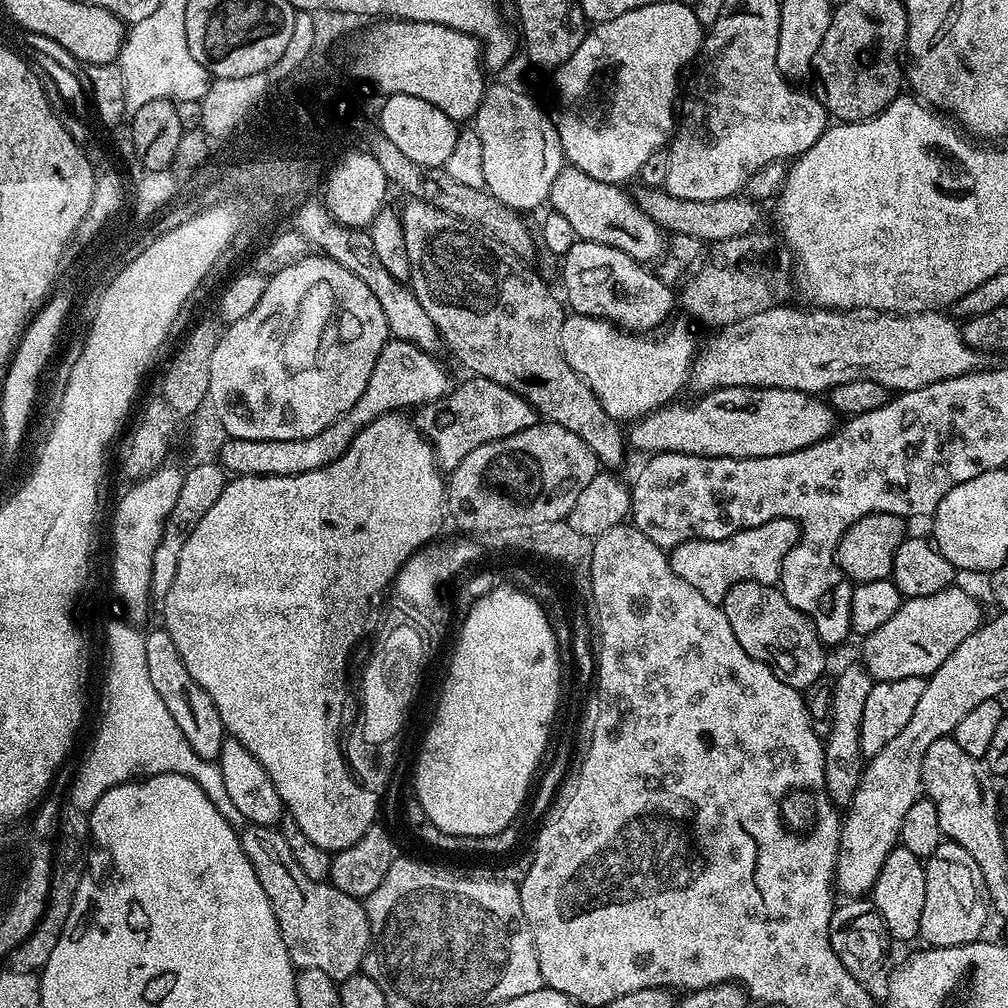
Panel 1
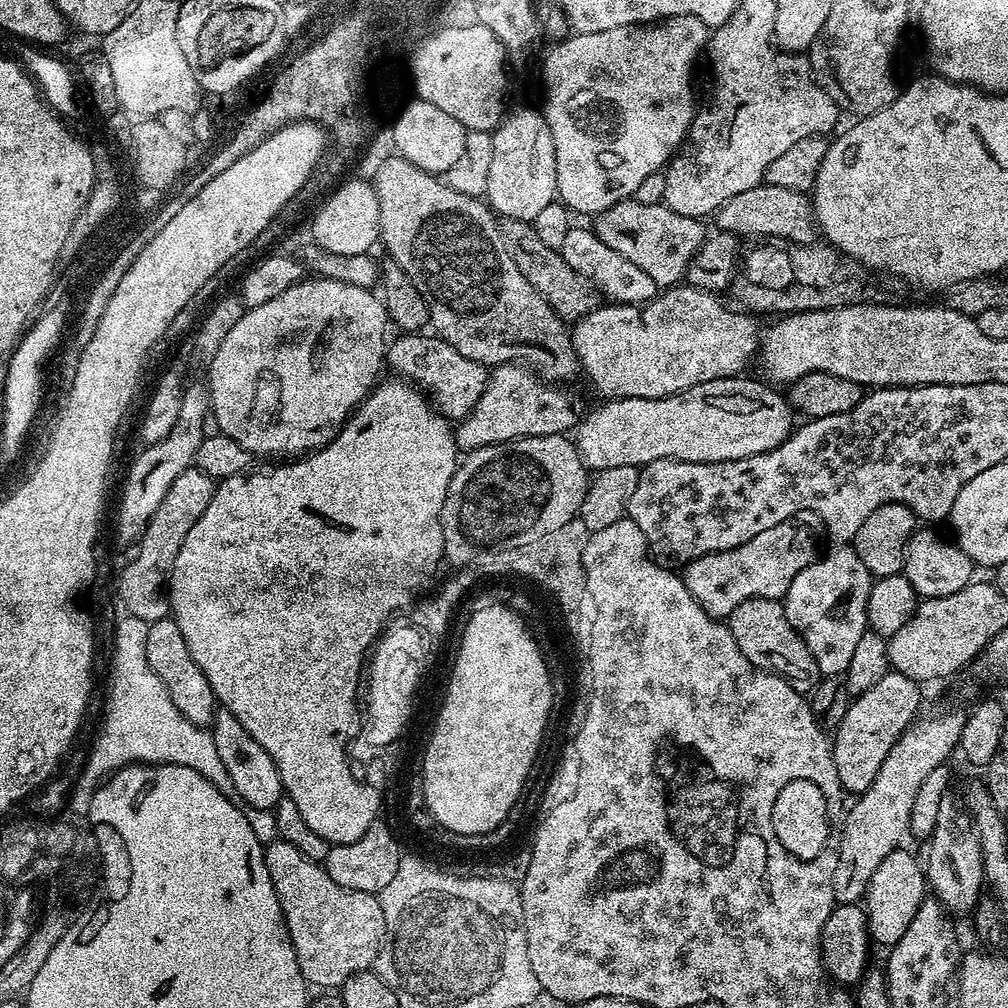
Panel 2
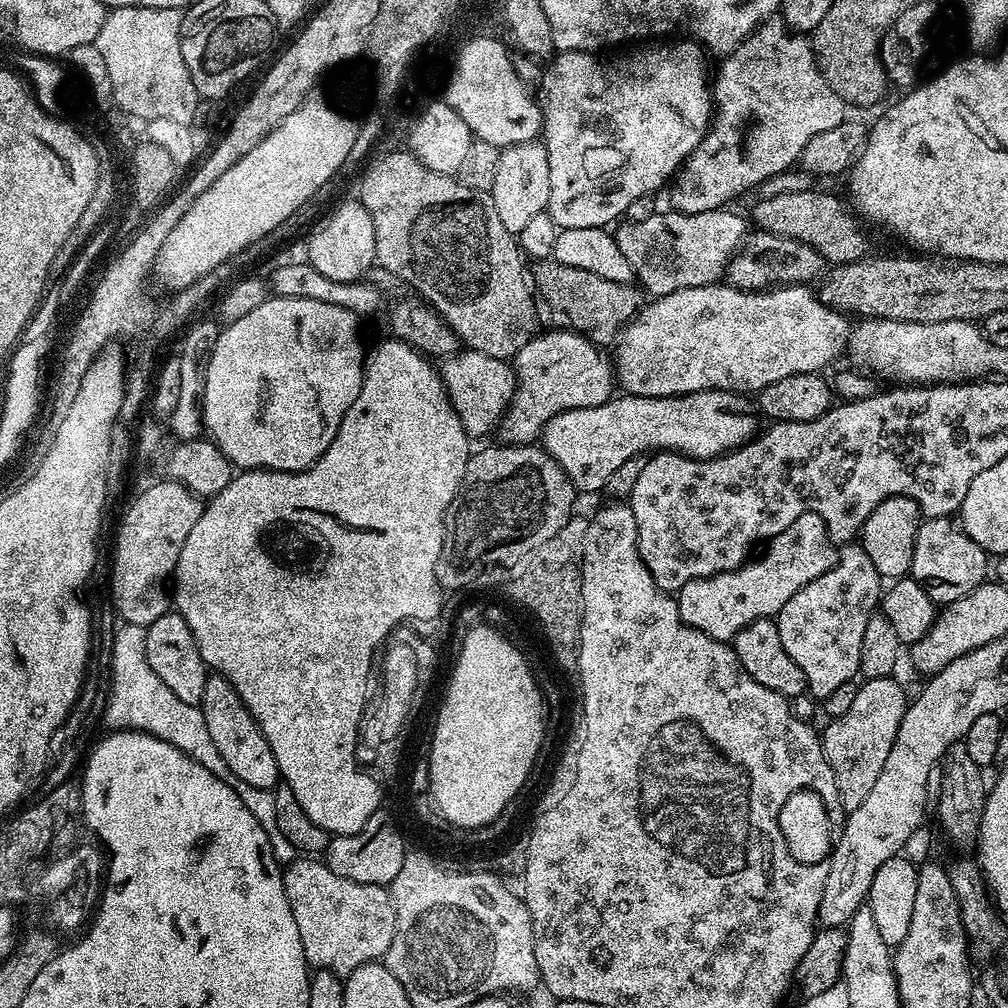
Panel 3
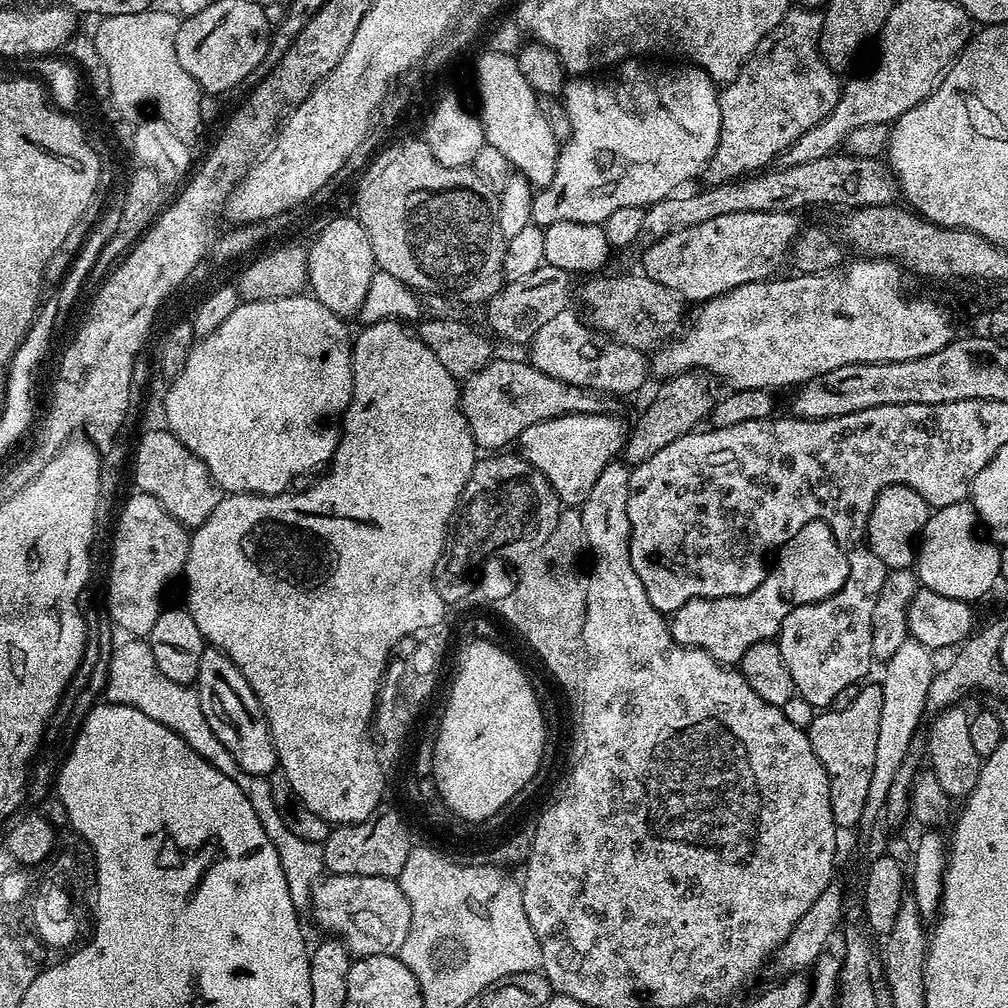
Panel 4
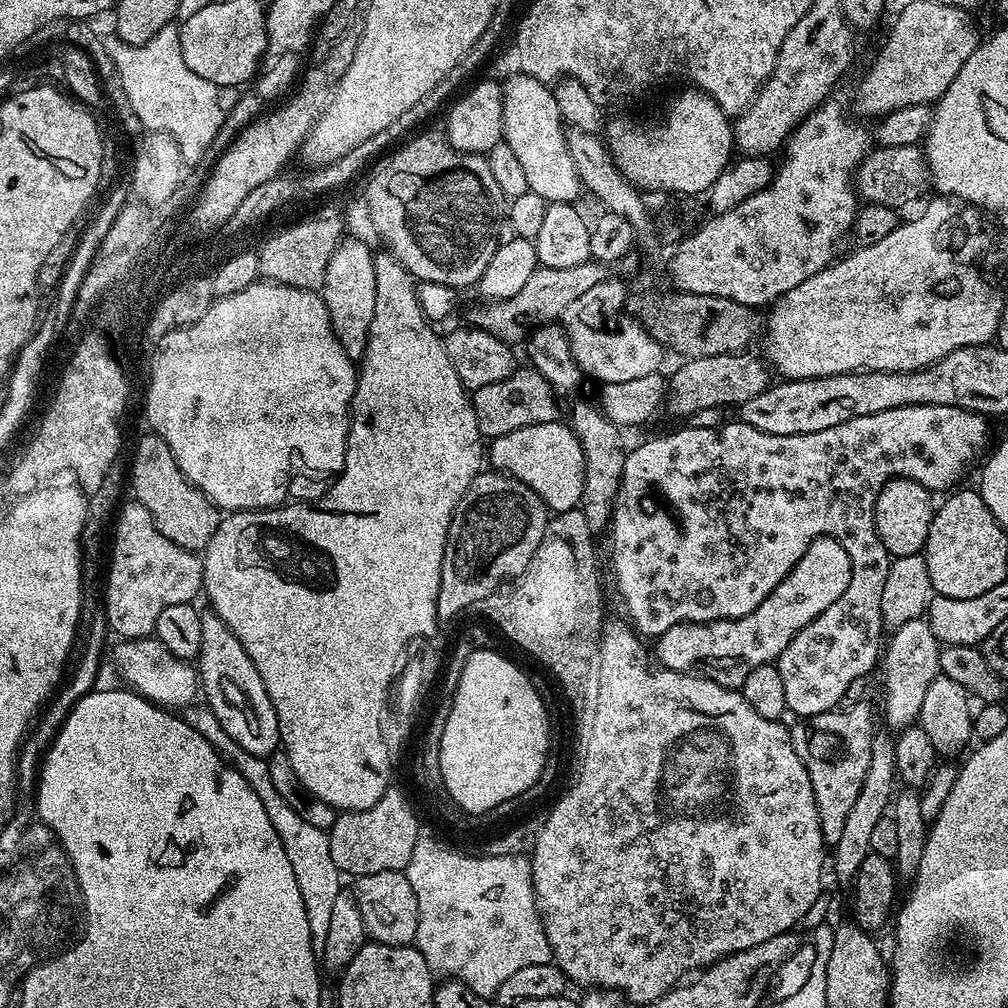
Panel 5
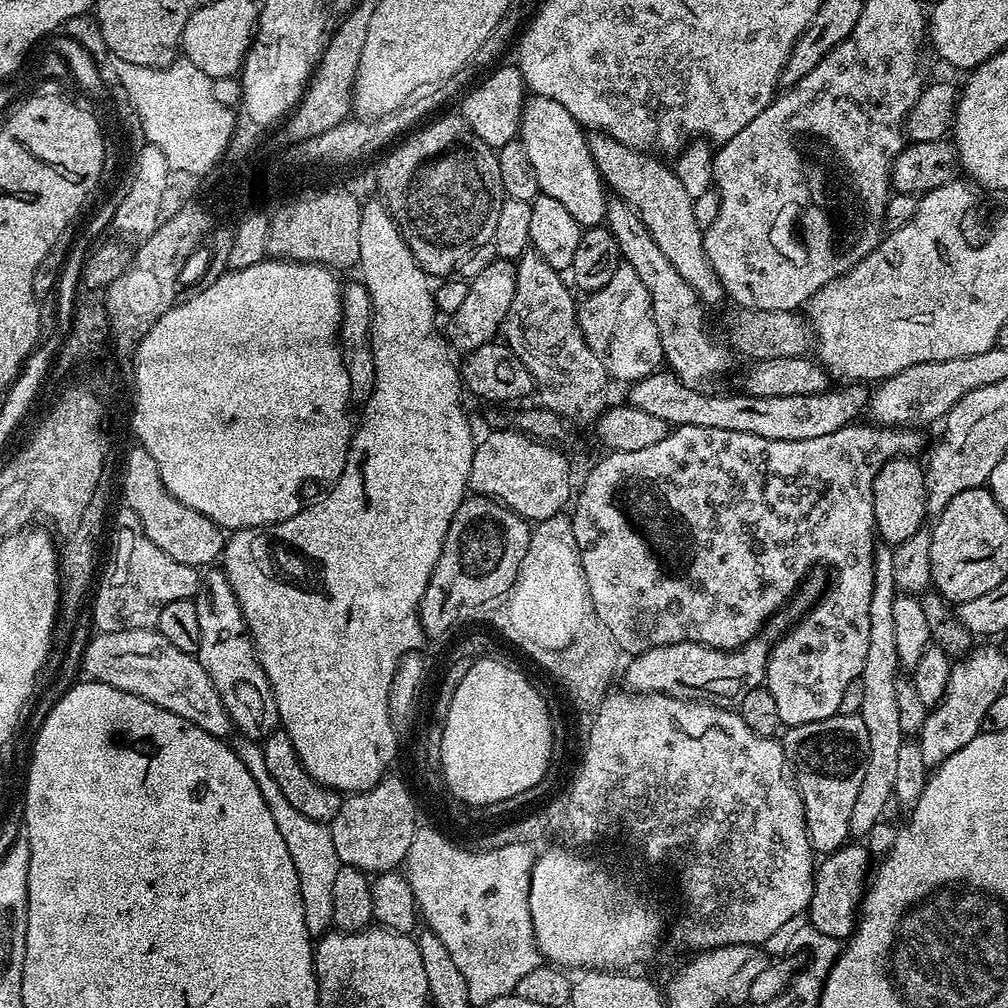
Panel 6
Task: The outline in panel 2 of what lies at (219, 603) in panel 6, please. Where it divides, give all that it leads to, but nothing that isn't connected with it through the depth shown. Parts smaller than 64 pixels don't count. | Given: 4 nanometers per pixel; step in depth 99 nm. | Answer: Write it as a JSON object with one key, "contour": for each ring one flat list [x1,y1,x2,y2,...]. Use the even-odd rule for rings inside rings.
{"contour":[[223,710,217,711,212,718,210,731,214,738,214,747,222,757,222,766,226,766,226,774,230,774,230,782,234,782,234,790,241,805,249,809,258,810,275,809,280,797,284,795,282,778,278,774,278,766,274,766,274,758,250,738,250,733,234,718,234,714]]}

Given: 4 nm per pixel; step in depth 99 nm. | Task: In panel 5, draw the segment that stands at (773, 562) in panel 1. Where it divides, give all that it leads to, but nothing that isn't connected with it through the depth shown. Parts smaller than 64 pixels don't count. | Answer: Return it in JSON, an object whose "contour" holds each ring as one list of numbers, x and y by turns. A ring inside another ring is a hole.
{"contour":[[819,536,817,540,810,542,810,546,804,551,802,558,798,558,790,574,786,574,786,578,782,578,782,582,778,582,778,586,774,586,772,593,757,608,750,610,750,614,737,620,715,620,705,624,675,624,670,626,670,630,655,637,655,663,661,668,669,668,675,672,691,672,706,676,724,688,739,689,752,668,779,661,782,650,790,646,792,639,811,620,818,618,822,610,830,610,830,606,834,606,834,602,842,598,846,586,850,586,851,573,850,554,846,554,846,550,842,550,842,546,834,538]]}

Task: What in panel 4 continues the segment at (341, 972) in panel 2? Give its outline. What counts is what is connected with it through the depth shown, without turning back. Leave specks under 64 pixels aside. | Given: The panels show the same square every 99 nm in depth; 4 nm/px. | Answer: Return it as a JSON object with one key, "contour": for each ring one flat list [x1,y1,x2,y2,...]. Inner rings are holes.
{"contour":[[327,875,315,885,310,893,310,912,313,912,314,918,320,927,330,931,327,933,343,939,349,952,356,958,372,957,374,954,397,955,402,948,403,942,406,942,406,934,410,934,410,902,406,898,406,894,402,892,399,881,395,877,382,875]]}

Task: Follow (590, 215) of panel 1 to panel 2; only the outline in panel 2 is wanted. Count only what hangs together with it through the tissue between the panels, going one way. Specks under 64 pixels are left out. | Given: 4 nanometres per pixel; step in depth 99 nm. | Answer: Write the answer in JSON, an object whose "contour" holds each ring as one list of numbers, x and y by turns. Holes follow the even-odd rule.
{"contour":[[629,198,599,213,594,220,594,231,610,250,634,262,634,266,654,278,657,286,667,290,687,277,690,262,700,253,706,239,706,231,700,224,703,223,697,217,674,214,664,203,646,206]]}

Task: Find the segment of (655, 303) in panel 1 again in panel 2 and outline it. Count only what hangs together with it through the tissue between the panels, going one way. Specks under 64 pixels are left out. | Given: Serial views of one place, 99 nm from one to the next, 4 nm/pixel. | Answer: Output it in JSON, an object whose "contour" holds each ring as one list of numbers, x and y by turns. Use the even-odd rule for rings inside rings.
{"contour":[[573,226,570,234,566,234,566,242,562,242,560,253,566,258,566,262,573,270,587,280,589,285,597,293,605,297,605,301,614,304,647,304,649,300,658,295,658,286,650,274,646,274,634,262,622,258,622,254,610,250,602,238,598,238,591,227,580,228]]}

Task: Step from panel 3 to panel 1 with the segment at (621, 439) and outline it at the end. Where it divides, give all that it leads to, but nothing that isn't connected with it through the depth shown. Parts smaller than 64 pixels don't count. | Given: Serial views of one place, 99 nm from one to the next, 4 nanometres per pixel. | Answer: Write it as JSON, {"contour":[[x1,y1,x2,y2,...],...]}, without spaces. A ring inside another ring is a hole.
{"contour":[[715,388,696,400,694,404,673,402,640,417,627,429,627,443,643,454,681,452,745,460,797,452,825,440,838,424,837,413,829,401,810,392,785,388]]}

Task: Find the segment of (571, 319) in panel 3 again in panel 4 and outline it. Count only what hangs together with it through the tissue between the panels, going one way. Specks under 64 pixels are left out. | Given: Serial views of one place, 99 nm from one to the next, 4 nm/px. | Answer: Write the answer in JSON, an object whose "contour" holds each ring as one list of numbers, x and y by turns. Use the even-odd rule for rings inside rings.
{"contour":[[643,274,604,275,585,279,588,281,578,288,578,296,580,292,580,300,588,311,587,319,597,332,631,348,650,350,673,339,681,331,685,323,686,301,683,296,670,290,670,286,662,286,662,282,654,282,654,278]]}

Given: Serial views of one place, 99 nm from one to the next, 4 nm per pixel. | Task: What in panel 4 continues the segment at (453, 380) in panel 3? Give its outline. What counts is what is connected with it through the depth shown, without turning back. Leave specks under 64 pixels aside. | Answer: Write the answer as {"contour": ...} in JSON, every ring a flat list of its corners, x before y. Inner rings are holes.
{"contour":[[493,358,473,376,463,381,460,389,460,408,472,428,477,449,504,450,507,444,515,445,526,426,566,414,596,414,613,411,613,397,607,392,579,388,562,383,550,374,542,374,531,364,520,360]]}

